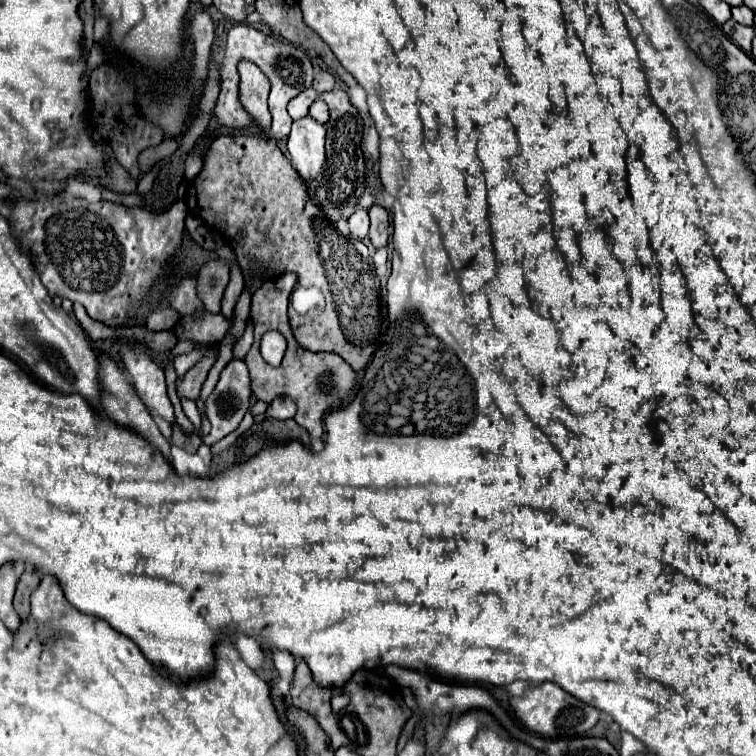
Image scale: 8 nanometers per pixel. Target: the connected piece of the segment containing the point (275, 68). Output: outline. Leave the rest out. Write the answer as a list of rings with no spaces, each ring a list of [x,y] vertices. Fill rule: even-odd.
[[[234,25],[228,31],[228,43],[226,43],[226,57],[224,57],[224,69],[222,69],[222,79],[224,81],[232,81],[236,83],[238,73],[236,73],[236,65],[238,61],[248,59],[252,63],[256,63],[264,75],[268,75],[270,79],[270,113],[272,113],[272,127],[268,131],[268,135],[272,139],[284,139],[290,133],[290,125],[292,125],[292,117],[286,111],[286,105],[292,97],[296,97],[298,93],[302,93],[306,87],[310,87],[312,79],[314,79],[314,67],[310,57],[296,45],[282,41],[278,37],[266,35],[250,25]]]

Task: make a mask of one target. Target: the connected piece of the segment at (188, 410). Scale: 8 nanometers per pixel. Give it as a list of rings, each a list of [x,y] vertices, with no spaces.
[[[182,399],[182,409],[184,409],[186,417],[192,421],[192,425],[196,427],[196,431],[200,433],[200,429],[202,429],[202,417],[200,417],[200,411],[198,411],[196,403],[188,401],[188,399]]]

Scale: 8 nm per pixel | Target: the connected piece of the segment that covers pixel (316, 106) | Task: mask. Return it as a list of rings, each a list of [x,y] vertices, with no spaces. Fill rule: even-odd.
[[[320,97],[312,103],[308,115],[312,115],[312,117],[314,117],[316,121],[320,121],[320,123],[326,123],[326,121],[328,121],[328,107],[324,105],[324,101],[320,101]]]

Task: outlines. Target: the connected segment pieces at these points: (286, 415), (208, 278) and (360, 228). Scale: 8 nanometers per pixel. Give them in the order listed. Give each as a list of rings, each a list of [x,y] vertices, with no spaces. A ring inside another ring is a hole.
[[[277,397],[273,400],[270,406],[268,406],[267,411],[264,415],[256,415],[254,416],[255,421],[262,421],[266,417],[272,417],[278,420],[287,420],[292,419],[296,414],[296,405],[288,397]]]
[[[208,261],[198,273],[198,297],[212,313],[220,313],[220,299],[228,285],[228,261]]]
[[[364,209],[354,211],[354,215],[348,219],[350,233],[354,239],[366,239],[368,237],[368,213]]]

